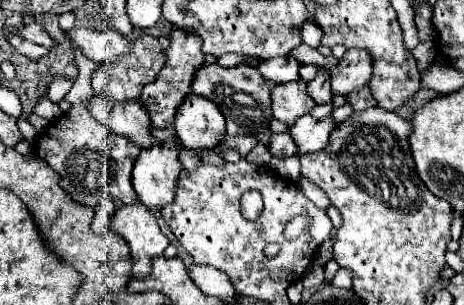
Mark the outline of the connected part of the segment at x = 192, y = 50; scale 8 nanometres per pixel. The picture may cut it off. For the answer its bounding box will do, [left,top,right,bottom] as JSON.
[141,27,205,127]

